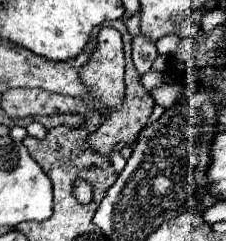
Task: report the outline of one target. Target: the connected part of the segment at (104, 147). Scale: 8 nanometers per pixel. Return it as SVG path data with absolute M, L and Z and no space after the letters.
M116 19L116 21L110 21L110 27L118 29L120 35L122 35L122 43L124 43L124 59L126 59L126 101L122 103L120 109L112 111L108 117L106 117L106 123L102 123L102 127L94 133L94 147L98 153L102 153L104 157L110 157L110 149L116 147L118 143L122 141L132 141L138 137L140 129L146 125L150 113L152 113L152 107L154 107L154 99L150 97L150 93L142 87L140 83L140 73L136 71L134 63L132 63L132 43L130 43L130 33L126 29L126 23L124 19Z

